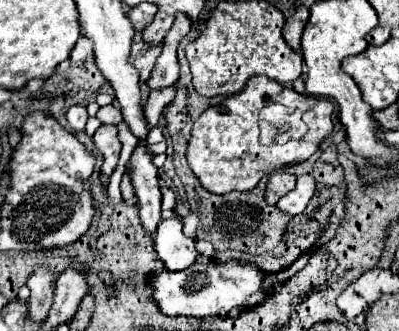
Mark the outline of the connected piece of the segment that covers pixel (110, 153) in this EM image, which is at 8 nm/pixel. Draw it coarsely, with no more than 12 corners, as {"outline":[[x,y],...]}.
{"outline":[[99,126],[93,136],[103,154],[101,180],[115,172],[121,142],[117,126]]}

